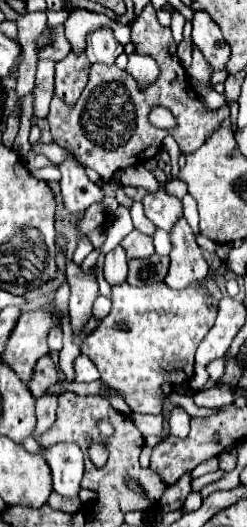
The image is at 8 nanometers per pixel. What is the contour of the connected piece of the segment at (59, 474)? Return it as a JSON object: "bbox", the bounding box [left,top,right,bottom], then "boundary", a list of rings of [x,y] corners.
{"bbox":[23,438,85,498],"boundary":[[[27,438],[23,442],[23,448],[31,454],[39,454],[45,458],[53,474],[55,492],[67,498],[77,498],[83,470],[85,470],[83,450],[79,448],[79,444],[57,442],[53,446],[41,446],[33,438]]]}

